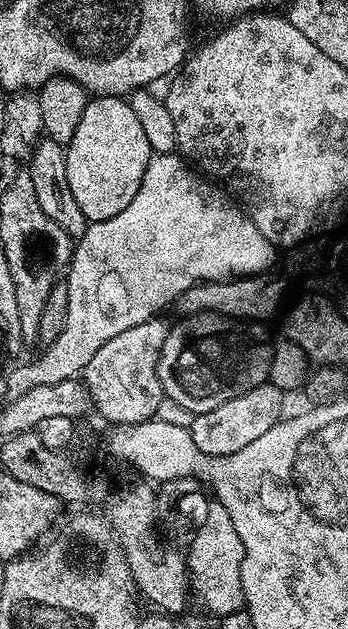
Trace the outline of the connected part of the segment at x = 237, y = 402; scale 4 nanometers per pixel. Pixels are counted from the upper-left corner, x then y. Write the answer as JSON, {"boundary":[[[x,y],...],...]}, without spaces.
{"boundary":[[[266,382],[247,390],[247,394],[239,394],[239,398],[223,402],[223,406],[215,406],[215,410],[196,413],[193,425],[188,430],[195,446],[199,446],[203,454],[235,454],[235,450],[243,450],[243,446],[248,446],[249,443],[255,442],[255,438],[267,434],[267,430],[271,430],[271,426],[275,426],[277,421],[282,419],[286,411],[285,400],[286,393],[274,384]]]}

